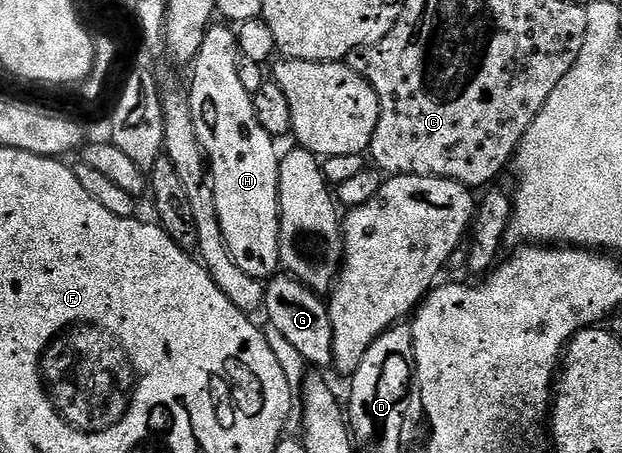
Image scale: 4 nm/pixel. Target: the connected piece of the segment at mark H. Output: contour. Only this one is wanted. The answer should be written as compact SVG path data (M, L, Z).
M216 22L207 31L205 41L201 41L201 49L197 53L191 75L191 108L193 109L193 125L197 129L199 146L203 149L206 162L209 164L209 182L215 192L215 208L221 221L221 233L225 237L225 245L237 261L237 266L245 269L249 277L271 278L280 270L279 262L279 161L280 152L275 152L276 140L261 125L255 112L255 100L241 85L239 72L239 36L226 22Z

